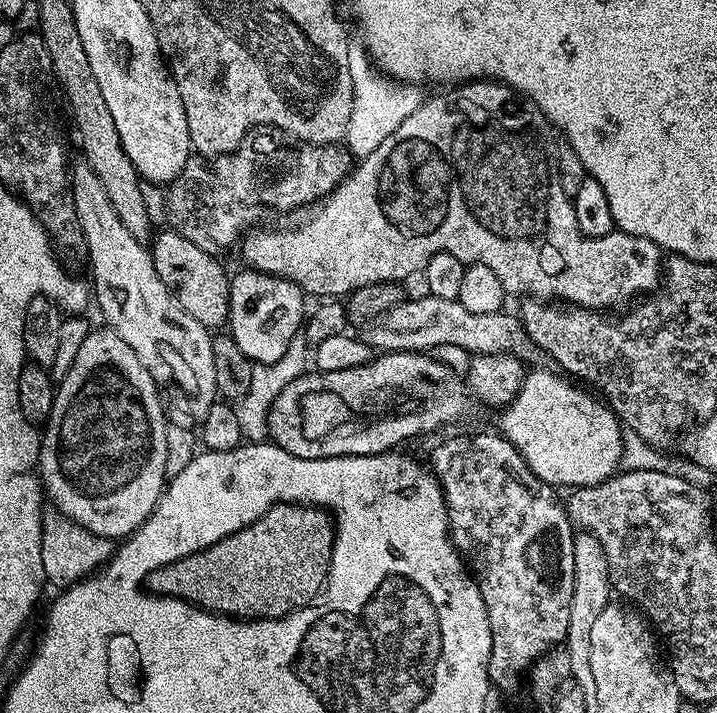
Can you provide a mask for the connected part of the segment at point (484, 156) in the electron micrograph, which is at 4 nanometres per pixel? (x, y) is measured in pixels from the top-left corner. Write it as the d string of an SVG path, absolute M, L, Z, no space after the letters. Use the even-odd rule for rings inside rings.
M464 82L453 92L445 96L436 96L425 99L423 104L374 150L374 154L363 157L360 164L351 169L348 175L326 199L315 209L309 220L301 222L297 228L276 228L280 226L264 226L253 230L239 241L240 256L245 260L249 269L265 272L267 276L280 276L284 280L291 280L300 287L300 291L309 297L316 298L344 298L349 292L358 290L362 286L371 284L387 284L389 282L404 282L407 276L423 273L424 267L434 258L434 254L449 252L454 254L466 266L481 264L490 266L494 270L498 282L502 282L505 293L512 292L519 298L535 298L545 302L563 302L568 306L578 308L591 308L593 310L616 310L619 304L629 305L641 294L651 294L656 291L662 275L662 250L650 238L642 238L634 234L614 230L602 238L584 236L578 230L574 218L572 197L568 196L558 186L558 166L553 165L552 148L554 147L554 129L550 121L542 114L542 110L531 98L519 93L508 84L499 82Z

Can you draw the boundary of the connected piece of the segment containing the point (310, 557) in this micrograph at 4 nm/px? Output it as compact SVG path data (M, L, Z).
M275 504L242 530L186 558L163 564L148 575L146 588L153 596L172 596L220 616L238 620L281 620L300 608L309 607L321 595L332 564L335 541L334 520L325 509L307 504Z

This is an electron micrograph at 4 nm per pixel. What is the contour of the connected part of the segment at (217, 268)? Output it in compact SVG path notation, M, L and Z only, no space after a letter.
M175 230L167 231L160 237L157 235L150 244L158 278L166 282L174 299L182 306L182 310L186 310L186 314L190 314L190 318L198 318L198 322L202 322L202 326L209 330L223 329L228 322L230 306L229 273L224 273L223 266L216 261L217 257L213 253L202 250L202 246L194 246L194 242Z

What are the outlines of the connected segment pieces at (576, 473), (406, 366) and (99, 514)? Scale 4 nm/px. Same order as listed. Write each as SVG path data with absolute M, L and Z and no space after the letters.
M536 368L525 375L512 404L499 413L499 416L501 415L499 435L506 437L520 451L530 470L534 470L534 474L542 478L542 482L553 486L561 484L564 490L588 488L591 484L601 484L603 480L609 480L611 476L617 475L621 467L624 438L622 425L607 403L600 402L600 405L596 405L583 392L585 391L583 387L569 382L555 371L552 372L547 372L544 368Z
M385 352L377 355L368 361L367 364L354 365L350 369L338 369L333 372L321 372L319 370L308 370L303 376L294 378L282 394L272 403L272 409L268 415L268 436L271 443L278 445L282 450L294 454L298 458L313 460L314 458L334 458L335 456L373 456L399 449L400 444L407 440L412 440L415 436L424 436L427 432L436 432L439 428L444 428L447 424L456 424L464 416L464 411L468 408L470 393L465 381L454 370L446 367L442 361L436 359L435 355L423 352Z
M100 326L97 332L96 329L89 331L88 336L78 349L77 357L74 358L69 372L58 382L58 387L55 389L56 397L53 400L53 409L50 410L47 421L43 425L40 437L38 475L47 499L49 501L52 499L56 503L53 504L55 511L61 512L64 516L69 516L74 522L78 522L78 526L82 526L99 536L127 538L156 509L156 504L160 500L160 493L166 487L164 474L166 470L166 404L160 401L160 392L156 388L159 388L158 381L150 374L150 370L146 370L146 366L142 366L138 354L134 354L134 350L130 350L130 346L126 346L126 342L122 342L122 338L118 338L116 332L107 326Z

